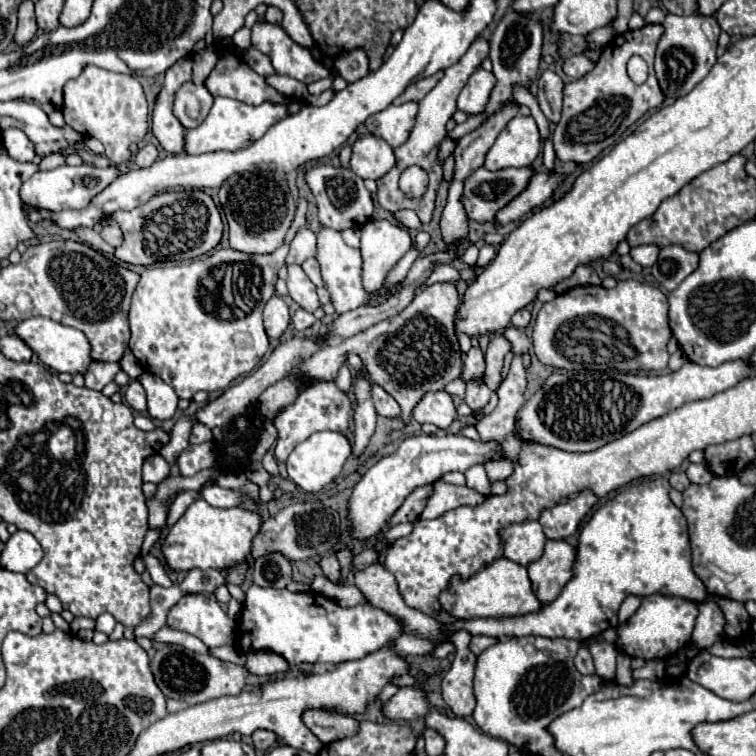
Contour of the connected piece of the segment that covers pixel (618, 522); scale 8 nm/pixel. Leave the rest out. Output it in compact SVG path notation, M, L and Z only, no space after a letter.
M664 476L636 482L600 506L584 524L578 538L578 560L574 576L562 594L540 612L506 620L460 620L446 624L446 630L464 628L472 636L546 636L586 640L606 628L618 626L618 608L628 594L668 594L694 602L706 598L706 586L692 570L688 526L684 514L668 498L670 484Z

